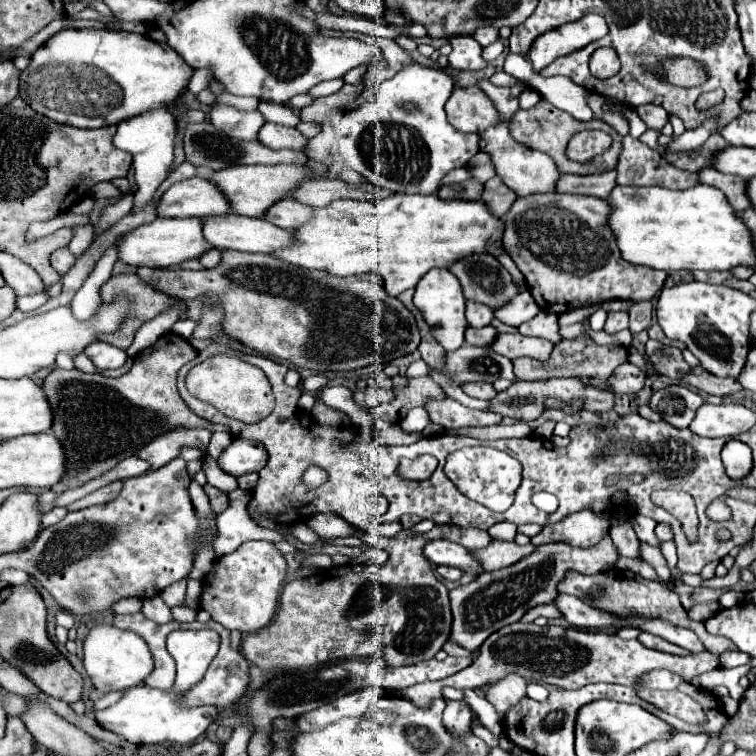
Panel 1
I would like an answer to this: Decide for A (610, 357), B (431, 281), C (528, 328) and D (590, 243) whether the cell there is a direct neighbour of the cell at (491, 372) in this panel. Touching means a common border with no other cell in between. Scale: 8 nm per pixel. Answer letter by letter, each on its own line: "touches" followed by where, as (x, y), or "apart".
A: touches (513, 370)
B: touches (456, 349)
C: apart
D: apart

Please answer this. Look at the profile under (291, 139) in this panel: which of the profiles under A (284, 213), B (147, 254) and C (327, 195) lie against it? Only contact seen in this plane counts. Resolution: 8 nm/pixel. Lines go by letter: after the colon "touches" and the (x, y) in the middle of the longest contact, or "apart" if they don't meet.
A: apart
B: apart
C: apart

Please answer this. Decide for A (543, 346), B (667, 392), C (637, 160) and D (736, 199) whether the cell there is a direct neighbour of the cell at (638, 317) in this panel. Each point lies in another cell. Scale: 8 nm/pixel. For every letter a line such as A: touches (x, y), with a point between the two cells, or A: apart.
A: apart
B: apart
C: apart
D: apart

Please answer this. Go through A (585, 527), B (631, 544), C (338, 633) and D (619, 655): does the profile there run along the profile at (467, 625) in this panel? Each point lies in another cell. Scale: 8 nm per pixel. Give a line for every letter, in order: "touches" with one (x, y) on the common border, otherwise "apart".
A: touches (570, 544)
B: touches (614, 544)
C: touches (452, 614)
D: touches (497, 631)

